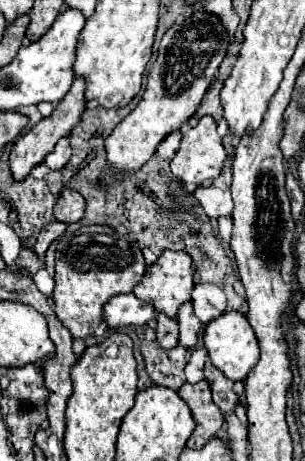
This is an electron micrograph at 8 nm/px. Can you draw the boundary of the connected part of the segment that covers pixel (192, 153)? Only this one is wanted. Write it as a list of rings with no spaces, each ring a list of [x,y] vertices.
[[[203,116],[195,128],[191,128],[183,134],[181,146],[175,154],[175,158],[171,160],[171,174],[187,192],[195,192],[205,180],[217,178],[221,174],[223,160],[227,158],[227,152],[225,152],[223,142],[217,134],[217,126],[217,122],[211,116]]]

